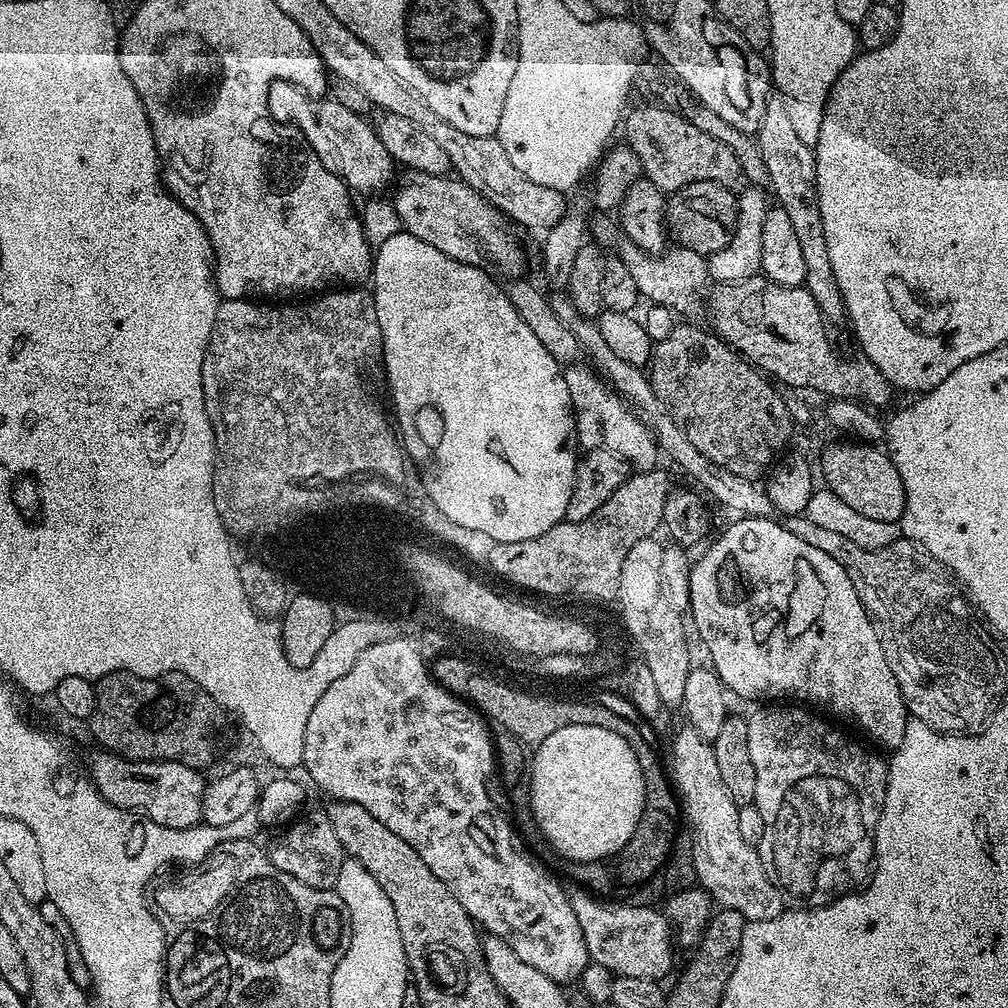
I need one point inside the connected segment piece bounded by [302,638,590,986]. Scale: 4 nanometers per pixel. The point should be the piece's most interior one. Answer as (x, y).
(386, 736)

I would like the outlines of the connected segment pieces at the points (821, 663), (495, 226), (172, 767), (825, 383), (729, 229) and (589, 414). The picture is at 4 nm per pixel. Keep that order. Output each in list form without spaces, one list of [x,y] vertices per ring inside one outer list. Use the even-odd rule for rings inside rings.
[[[745,516],[736,518],[732,525],[713,542],[703,549],[700,561],[693,563],[689,570],[689,606],[687,611],[690,616],[690,624],[700,635],[704,648],[708,651],[710,667],[718,674],[725,689],[733,697],[745,696],[748,700],[760,700],[756,702],[807,702],[809,705],[821,704],[828,712],[840,716],[845,712],[852,716],[852,720],[860,728],[868,728],[868,732],[887,750],[899,749],[902,742],[902,734],[906,734],[906,722],[910,718],[908,708],[904,705],[904,695],[898,686],[898,678],[894,678],[894,669],[889,658],[884,657],[884,648],[880,645],[880,636],[876,633],[877,625],[873,617],[866,609],[864,603],[858,598],[854,586],[850,582],[848,572],[830,558],[830,554],[822,554],[810,542],[802,542],[798,534],[790,534],[790,530],[784,528],[779,519],[766,516]]]
[[[414,171],[406,176],[396,188],[396,197],[392,196],[390,200],[403,231],[422,242],[430,242],[434,250],[442,250],[442,254],[463,264],[492,274],[501,272],[504,278],[516,278],[523,273],[520,271],[524,268],[524,256],[500,225],[502,217],[486,197],[459,178],[448,180],[447,175],[432,176]]]
[[[96,750],[92,756],[90,779],[100,797],[116,808],[139,812],[147,820],[167,828],[192,828],[201,823],[205,773],[169,760],[128,760],[117,752]]]
[[[763,274],[749,280],[720,282],[707,297],[706,312],[712,315],[715,335],[773,381],[781,380],[792,388],[813,388],[824,398],[854,400],[872,410],[881,410],[892,400],[892,384],[870,361],[836,356],[828,337],[830,329],[803,286],[778,286]]]
[[[690,182],[667,197],[664,218],[671,239],[704,257],[714,255],[732,241],[738,219],[738,196],[727,184]]]
[[[568,366],[564,368],[564,377],[566,378],[566,390],[572,399],[572,410],[574,413],[574,436],[577,441],[580,440],[585,445],[585,449],[604,448],[612,452],[615,456],[621,456],[627,460],[629,465],[636,470],[647,470],[657,467],[658,449],[656,439],[645,426],[644,421],[636,415],[635,411],[599,375],[592,376],[586,368],[576,368],[577,366]]]

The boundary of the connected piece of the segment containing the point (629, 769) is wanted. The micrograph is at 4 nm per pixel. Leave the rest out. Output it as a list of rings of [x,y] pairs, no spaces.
[[[561,723],[559,727],[553,727],[547,733],[532,759],[530,785],[533,816],[555,855],[578,863],[605,860],[630,842],[644,809],[644,779],[638,758],[626,738],[618,738],[618,734],[602,730],[602,726]]]

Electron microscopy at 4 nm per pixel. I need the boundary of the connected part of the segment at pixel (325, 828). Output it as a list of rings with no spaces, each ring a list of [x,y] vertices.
[[[301,815],[276,835],[280,834],[273,838],[272,845],[267,845],[267,863],[298,878],[298,882],[306,882],[306,886],[335,889],[338,870],[342,870],[346,853],[342,842],[338,842],[338,834],[334,834],[334,826],[330,826],[327,815]]]

